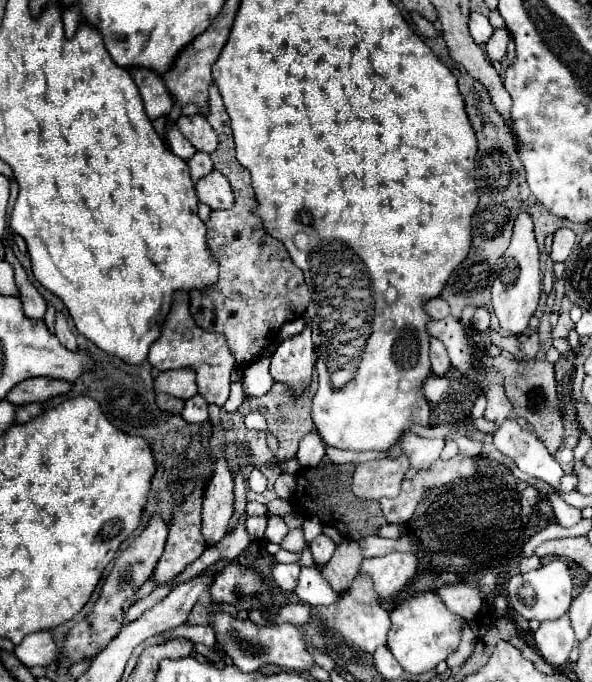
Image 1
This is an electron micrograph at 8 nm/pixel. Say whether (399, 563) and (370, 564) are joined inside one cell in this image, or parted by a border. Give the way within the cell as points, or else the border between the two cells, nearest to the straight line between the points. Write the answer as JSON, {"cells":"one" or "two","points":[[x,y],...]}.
{"cells":"one","points":[[385,562]]}

